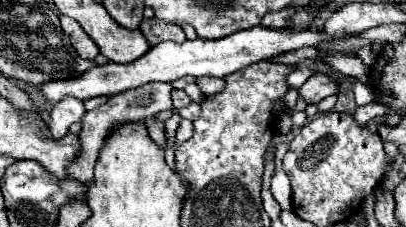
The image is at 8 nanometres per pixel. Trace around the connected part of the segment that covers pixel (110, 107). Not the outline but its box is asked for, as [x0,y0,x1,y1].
[66,83,172,185]

